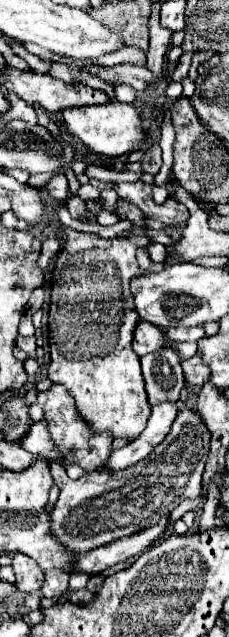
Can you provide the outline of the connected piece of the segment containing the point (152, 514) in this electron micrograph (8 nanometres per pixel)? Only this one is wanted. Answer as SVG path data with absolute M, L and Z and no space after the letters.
M186 407L178 413L166 439L138 465L116 473L108 473L104 469L92 471L80 479L70 479L60 465L62 459L54 451L46 421L34 423L30 431L18 441L18 445L50 461L54 483L60 487L58 503L48 513L50 529L66 551L86 553L156 525L162 517L168 517L170 511L184 499L198 499L202 493L202 471L208 457L210 435L198 413Z

